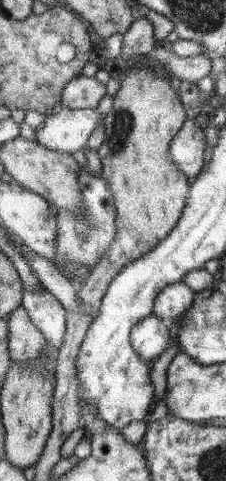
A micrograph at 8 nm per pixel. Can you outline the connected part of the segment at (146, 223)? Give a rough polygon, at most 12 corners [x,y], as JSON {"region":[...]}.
{"region":[[118,73],[97,150],[116,235],[79,289],[99,311],[126,263],[176,226],[187,120],[168,75]]}

